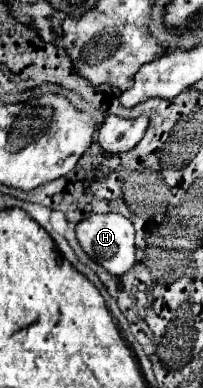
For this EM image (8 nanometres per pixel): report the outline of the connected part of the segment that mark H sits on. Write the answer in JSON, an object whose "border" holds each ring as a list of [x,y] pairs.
{"border":[[[92,214],[78,222],[76,226],[76,238],[82,246],[82,250],[104,270],[108,270],[114,276],[120,276],[128,272],[128,268],[134,266],[134,226],[128,218],[122,214]]]}

